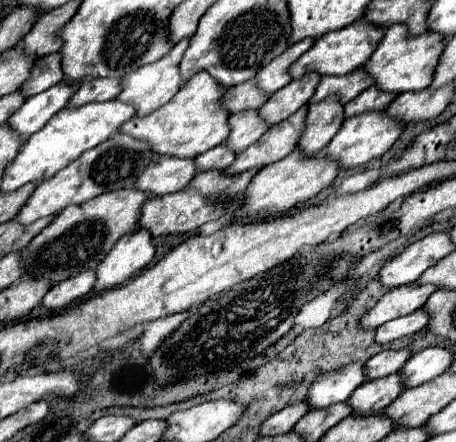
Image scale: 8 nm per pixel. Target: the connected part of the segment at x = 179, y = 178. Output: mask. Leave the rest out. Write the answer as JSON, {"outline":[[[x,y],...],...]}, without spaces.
{"outline":[[[158,157],[136,179],[134,189],[150,193],[152,197],[162,197],[184,189],[194,175],[196,175],[194,159]]]}

